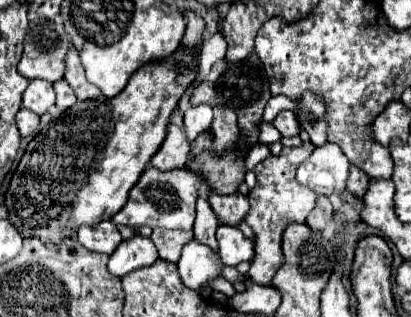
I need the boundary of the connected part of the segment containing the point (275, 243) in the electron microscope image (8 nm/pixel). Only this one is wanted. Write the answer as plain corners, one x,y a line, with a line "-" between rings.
310,141
302,143
300,147
284,147
278,157
270,155
264,161
260,161
254,167
256,173
256,187
248,193
250,199
250,211
246,215
246,223
256,233
256,255
250,265
250,279
258,285
270,285
274,273
282,265
282,231
286,229
286,223
304,223
308,213
314,209
316,193
308,187
302,187
294,175
298,165
310,157
314,151
314,145

